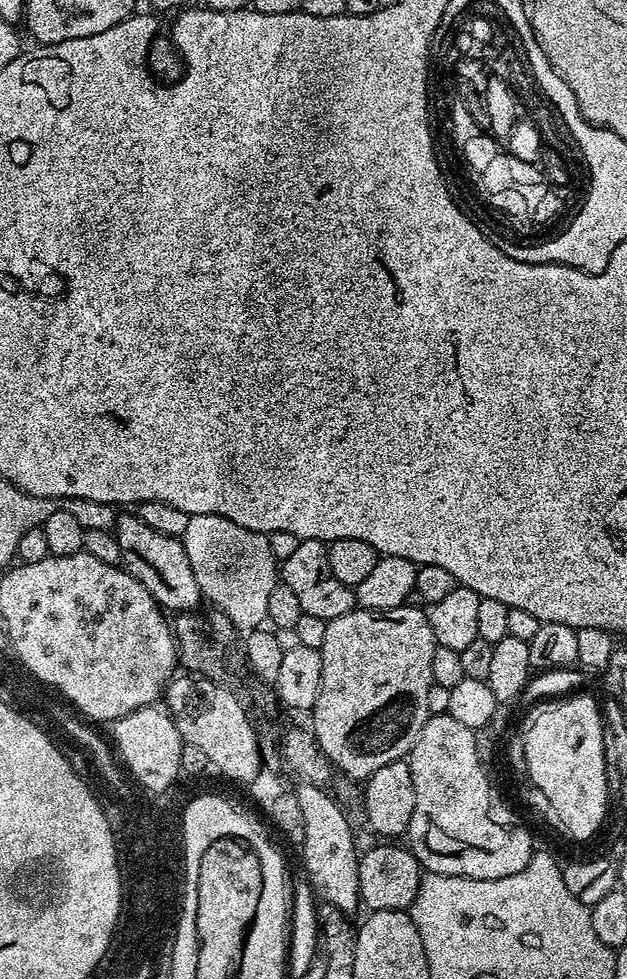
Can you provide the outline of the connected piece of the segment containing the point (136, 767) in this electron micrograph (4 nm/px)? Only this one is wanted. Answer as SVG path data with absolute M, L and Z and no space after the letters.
M163 707L139 708L111 721L110 728L112 728L110 740L114 745L114 752L116 750L120 755L119 763L126 769L128 776L135 774L140 776L140 782L148 784L148 794L164 792L176 779L181 779L180 763L185 743L178 734L178 726L174 726L171 716Z

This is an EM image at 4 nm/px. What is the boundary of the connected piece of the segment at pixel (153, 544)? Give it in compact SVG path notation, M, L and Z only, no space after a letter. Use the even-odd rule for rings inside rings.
M138 514L117 515L114 531L118 550L122 550L120 564L124 571L129 572L138 582L142 582L142 586L150 590L150 594L161 608L172 614L183 614L201 607L198 578L194 578L194 570L190 570L190 558L186 558L181 537L158 534L158 530L146 526L146 522L142 522Z

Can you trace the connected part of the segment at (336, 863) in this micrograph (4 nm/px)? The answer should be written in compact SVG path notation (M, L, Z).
M319 784L295 785L294 791L298 798L299 809L302 810L305 840L302 843L304 861L302 867L308 875L312 890L321 901L330 906L338 906L346 914L352 914L362 901L358 890L358 847L356 836L352 833L352 824L340 804L328 793L327 787Z

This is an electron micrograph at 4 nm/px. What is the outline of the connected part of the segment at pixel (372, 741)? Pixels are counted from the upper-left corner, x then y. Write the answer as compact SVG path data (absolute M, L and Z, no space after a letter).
M405 606L385 612L369 612L366 608L357 607L351 612L342 614L342 618L334 618L328 621L326 639L322 641L322 646L319 649L322 658L322 682L320 683L320 693L316 699L316 705L312 707L310 713L310 719L312 719L310 731L325 761L332 766L337 764L346 775L353 776L359 782L366 781L376 770L386 766L387 763L403 761L411 752L422 726L428 721L430 715L426 706L426 694L433 684L430 674L430 661L434 658L434 650L438 645L434 638L434 630L430 630L427 611L423 607L420 607L421 609L412 607Z

